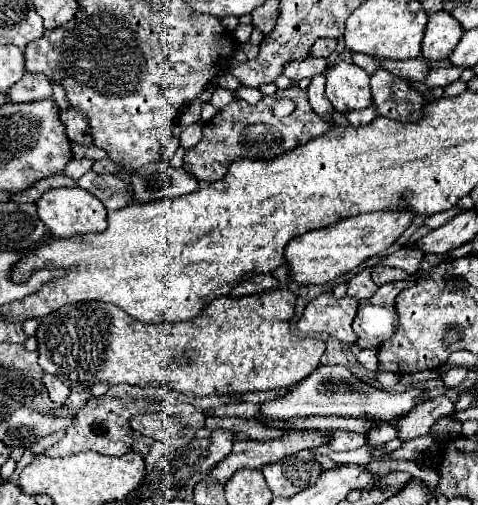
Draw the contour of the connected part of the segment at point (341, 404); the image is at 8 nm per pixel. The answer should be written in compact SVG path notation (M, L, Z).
M318 366L308 378L296 384L290 394L284 398L260 404L260 416L272 420L290 420L290 418L304 418L304 416L352 416L352 418L366 418L378 422L390 422L396 416L406 416L414 408L414 400L420 396L420 390L406 390L406 392L384 392L376 390L362 380L358 380L348 368L344 366Z

